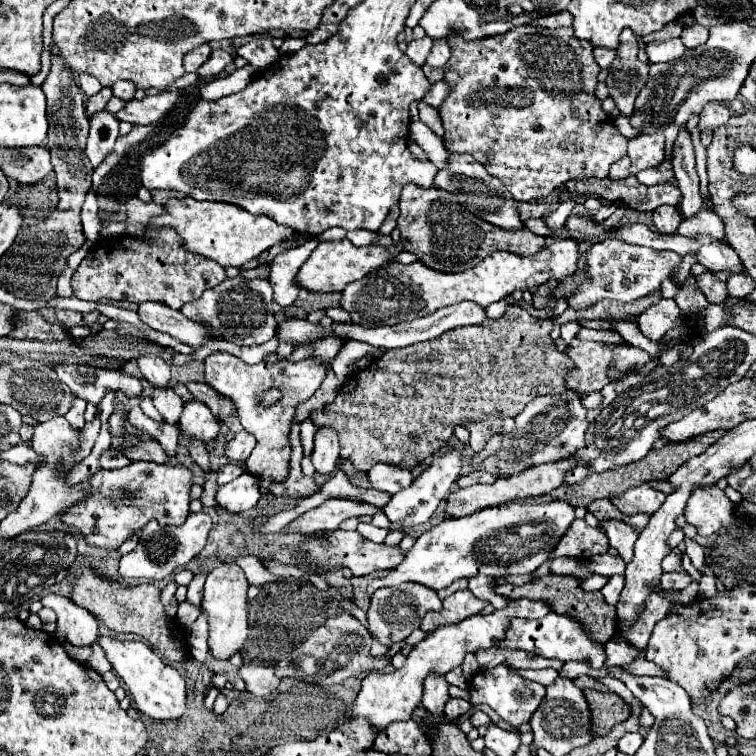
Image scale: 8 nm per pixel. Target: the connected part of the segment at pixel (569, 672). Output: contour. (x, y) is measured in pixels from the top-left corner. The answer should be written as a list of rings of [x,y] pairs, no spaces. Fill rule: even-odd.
[[[569,661],[565,663],[565,667],[559,671],[559,675],[567,677],[567,679],[575,679],[579,675],[589,675],[589,677],[605,677],[605,669],[591,669],[585,663],[577,663],[577,661]]]

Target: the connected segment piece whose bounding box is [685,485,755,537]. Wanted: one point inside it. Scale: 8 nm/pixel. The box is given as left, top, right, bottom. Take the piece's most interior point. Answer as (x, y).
(709, 509)

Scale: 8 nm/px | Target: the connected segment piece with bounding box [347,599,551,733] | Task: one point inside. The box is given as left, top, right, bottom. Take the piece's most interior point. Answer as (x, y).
(384, 697)

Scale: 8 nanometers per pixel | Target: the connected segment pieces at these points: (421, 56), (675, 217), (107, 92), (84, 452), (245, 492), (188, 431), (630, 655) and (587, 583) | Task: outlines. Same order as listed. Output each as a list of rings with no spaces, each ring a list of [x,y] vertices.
[[[425,35],[425,37],[419,39],[419,41],[411,41],[405,53],[409,55],[409,59],[411,59],[413,63],[423,65],[425,59],[427,59],[427,55],[429,55],[429,51],[431,51],[431,47],[433,47],[433,39],[429,39],[429,35]]]
[[[661,205],[653,211],[653,225],[659,233],[675,233],[681,219],[681,211],[671,205]]]
[[[103,87],[97,95],[93,95],[93,97],[89,99],[89,103],[87,103],[87,115],[93,115],[93,113],[105,109],[105,105],[107,105],[107,101],[109,101],[111,97],[113,97],[111,87]]]
[[[99,405],[97,407],[98,412],[95,419],[91,422],[86,422],[83,428],[83,437],[81,439],[79,451],[77,451],[77,453],[75,453],[74,456],[71,459],[69,459],[69,461],[80,462],[90,454],[101,428],[100,421],[101,409]]]
[[[243,473],[237,481],[231,481],[223,487],[219,487],[215,499],[221,507],[225,507],[231,513],[243,513],[257,505],[261,497],[257,477],[251,473]]]
[[[201,401],[185,403],[179,425],[181,425],[181,431],[185,437],[197,439],[201,443],[209,443],[209,441],[217,439],[217,435],[219,435],[219,421],[209,411],[209,407],[205,407],[205,403],[201,403]]]
[[[615,637],[607,643],[607,661],[605,661],[605,667],[611,667],[611,665],[629,665],[633,663],[637,657],[639,657],[639,649],[633,647],[629,641],[621,639],[621,637]]]
[[[593,575],[593,577],[585,577],[585,579],[583,579],[585,591],[597,591],[597,589],[601,589],[605,583],[607,583],[607,577],[603,577],[603,575]]]

